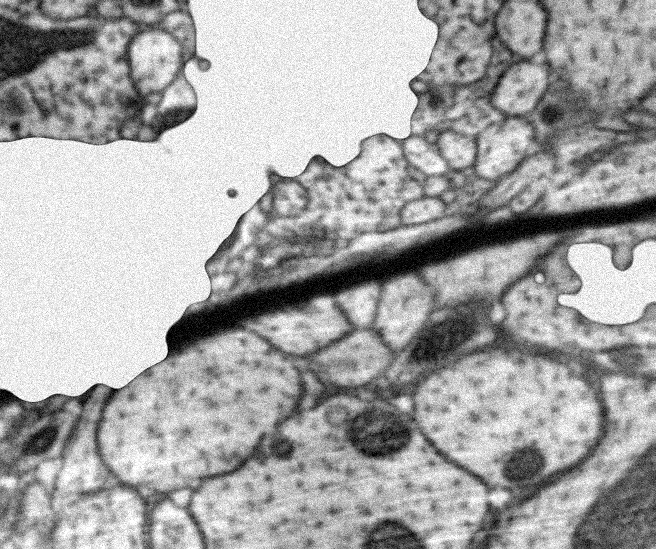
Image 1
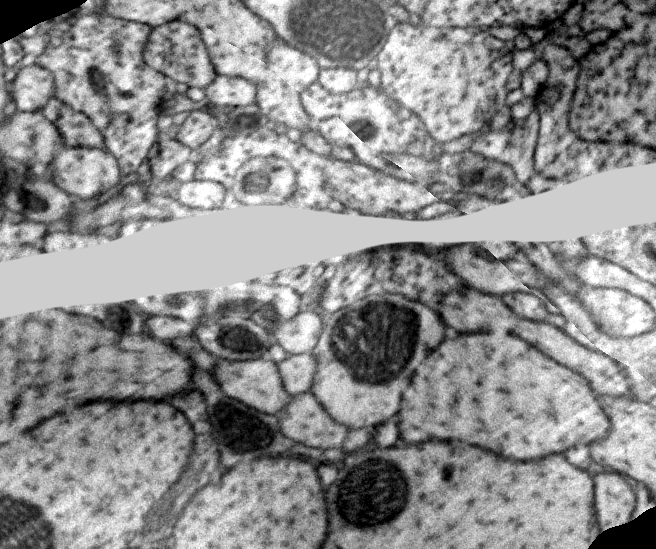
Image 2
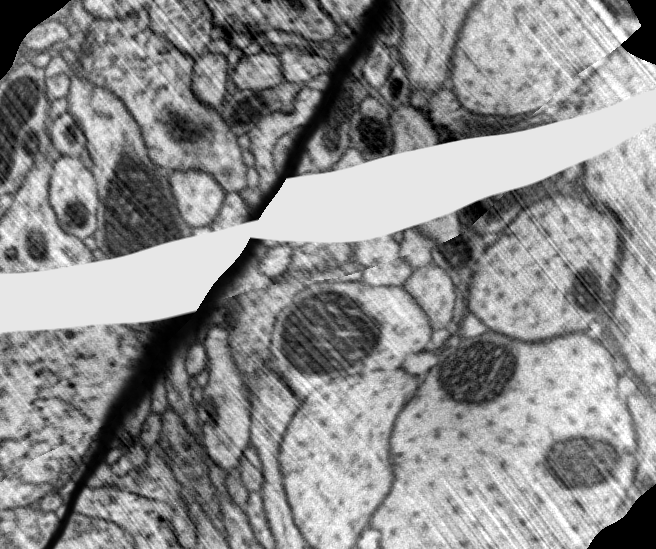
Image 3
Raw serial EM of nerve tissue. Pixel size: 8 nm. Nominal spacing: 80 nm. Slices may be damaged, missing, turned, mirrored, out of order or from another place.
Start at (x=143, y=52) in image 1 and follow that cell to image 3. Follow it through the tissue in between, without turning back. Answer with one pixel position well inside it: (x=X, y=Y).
(x=73, y=191)

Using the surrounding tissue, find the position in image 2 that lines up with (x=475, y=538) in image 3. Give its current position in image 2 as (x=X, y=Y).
(x=537, y=546)

